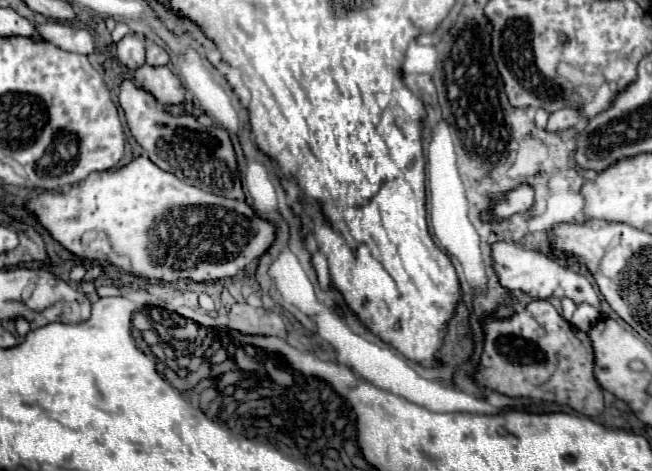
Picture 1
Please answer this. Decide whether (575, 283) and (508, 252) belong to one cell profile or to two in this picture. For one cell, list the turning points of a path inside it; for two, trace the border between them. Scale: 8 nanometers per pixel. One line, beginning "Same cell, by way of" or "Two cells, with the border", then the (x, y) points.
Same cell, by way of (540, 266)

